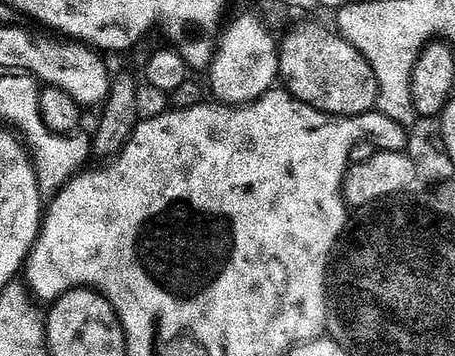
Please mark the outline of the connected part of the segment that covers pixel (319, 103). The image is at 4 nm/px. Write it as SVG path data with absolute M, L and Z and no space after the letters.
M299 24L281 36L279 49L279 76L281 84L292 96L330 116L366 116L375 108L379 87L373 74L373 66L338 31L326 28L323 24Z

